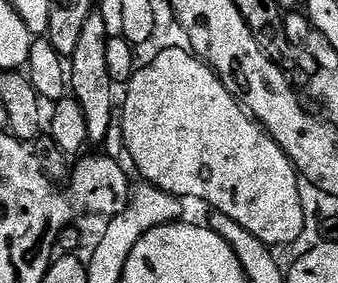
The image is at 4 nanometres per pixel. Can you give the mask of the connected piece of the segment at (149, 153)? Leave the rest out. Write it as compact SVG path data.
M186 46L183 47L165 48L156 59L149 60L143 68L140 66L131 76L130 82L126 84L127 96L124 97L123 103L121 99L121 119L123 115L123 143L127 146L128 157L135 162L136 169L143 174L140 176L146 182L165 193L178 195L180 200L183 201L200 199L198 201L200 204L225 213L225 217L233 217L233 221L237 221L237 225L241 225L241 229L249 229L249 233L253 233L253 237L257 237L268 247L280 249L279 247L285 246L286 243L297 242L303 233L305 234L305 226L299 197L301 179L295 170L295 166L291 164L286 153L279 148L277 141L273 141L273 137L267 134L263 124L252 119L239 102L232 97L229 89L225 89L225 85L218 79L214 71L198 55L192 53Z

